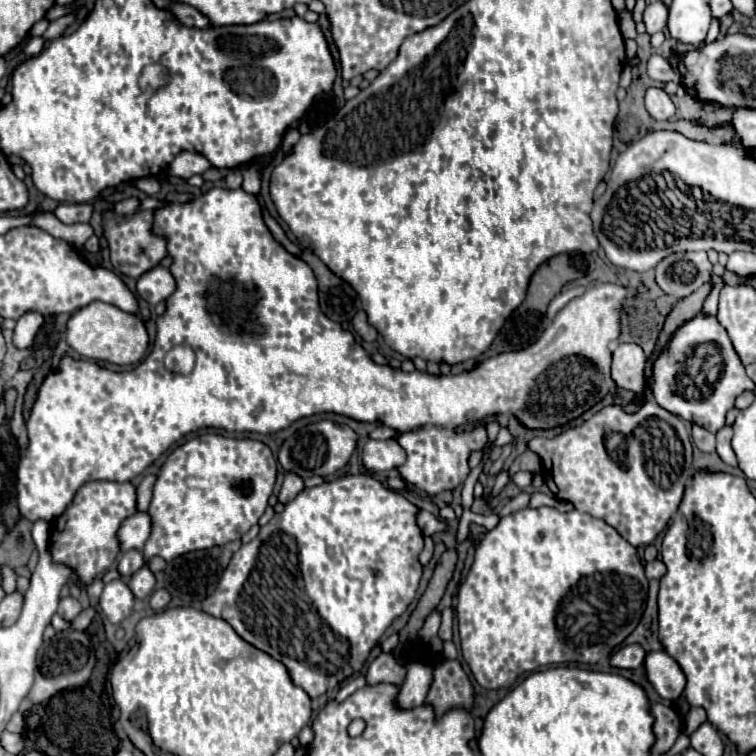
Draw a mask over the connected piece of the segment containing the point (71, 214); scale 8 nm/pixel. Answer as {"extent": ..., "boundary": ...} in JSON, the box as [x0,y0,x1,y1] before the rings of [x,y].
{"extent":[52,202,92,224],"boundary":[[[62,202],[58,204],[52,214],[64,222],[64,224],[74,224],[74,222],[88,222],[92,216],[92,206],[90,204],[68,204]]]}

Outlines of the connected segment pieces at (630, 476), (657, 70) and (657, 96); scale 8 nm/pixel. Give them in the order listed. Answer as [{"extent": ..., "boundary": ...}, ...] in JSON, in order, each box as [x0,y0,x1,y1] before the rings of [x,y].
[{"extent":[528,402,692,548],"boundary":[[[644,402],[644,404],[640,406],[640,410],[634,412],[634,414],[624,412],[622,406],[610,404],[610,406],[602,408],[600,412],[596,412],[590,420],[582,422],[580,426],[574,426],[574,428],[570,426],[570,428],[566,428],[562,434],[554,436],[554,438],[540,438],[540,436],[532,438],[532,440],[528,442],[528,448],[530,448],[532,452],[536,452],[536,454],[542,458],[542,478],[544,478],[544,482],[548,484],[548,488],[552,490],[552,494],[554,494],[558,500],[566,500],[566,502],[570,502],[576,510],[580,510],[580,512],[584,512],[584,514],[590,514],[590,516],[594,516],[594,518],[600,518],[600,520],[608,522],[624,540],[628,540],[628,542],[630,542],[632,546],[636,546],[636,548],[638,548],[638,546],[648,546],[648,544],[652,544],[654,538],[668,526],[668,520],[674,516],[674,512],[678,510],[678,504],[680,504],[680,500],[682,500],[682,492],[684,492],[684,486],[686,486],[686,478],[692,476],[692,442],[690,442],[690,436],[688,436],[686,426],[684,426],[684,420],[678,418],[678,416],[674,416],[674,414],[670,414],[668,410],[660,408],[656,402]]]},{"extent":[646,55,678,82],"boundary":[[[653,55],[649,58],[646,68],[648,76],[654,80],[662,80],[662,82],[678,82],[676,72],[672,72],[669,63],[660,55]]]},{"extent":[646,88,674,120],"boundary":[[[662,88],[646,90],[646,110],[654,120],[668,120],[674,116],[674,104]]]}]

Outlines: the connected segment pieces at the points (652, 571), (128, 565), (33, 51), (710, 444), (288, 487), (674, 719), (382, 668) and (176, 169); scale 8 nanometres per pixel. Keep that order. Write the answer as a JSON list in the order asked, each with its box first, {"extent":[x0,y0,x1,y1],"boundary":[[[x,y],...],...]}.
[{"extent":[644,560,666,580],"boundary":[[[652,560],[652,562],[646,562],[644,566],[644,572],[646,572],[646,578],[652,580],[652,578],[662,578],[666,574],[666,566],[662,560]]]},{"extent":[118,550,144,580],"boundary":[[[128,550],[118,560],[118,572],[124,580],[130,578],[142,566],[144,566],[144,558],[142,558],[142,552],[138,552],[138,550]]]},{"extent":[24,36,45,57],"boundary":[[[32,36],[29,38],[24,48],[24,53],[26,54],[27,57],[38,55],[43,50],[44,43],[45,41],[41,36],[39,37]]]},{"extent":[692,424,716,452],"boundary":[[[694,424],[692,426],[692,438],[694,438],[694,444],[702,452],[714,452],[714,448],[716,448],[716,436],[712,432],[708,432],[706,428]]]},{"extent":[278,474,304,504],"boundary":[[[286,474],[286,478],[284,478],[284,484],[282,484],[282,490],[280,490],[280,494],[278,494],[278,500],[282,502],[282,504],[288,504],[288,502],[292,502],[300,492],[304,490],[304,480],[302,478],[298,478],[298,474]]]},{"extent":[650,702,682,754],"boundary":[[[660,702],[652,704],[650,712],[654,716],[654,736],[656,736],[656,742],[654,742],[650,752],[652,754],[664,754],[674,746],[676,738],[680,736],[682,720],[678,718],[678,714],[672,708],[668,708]]]},{"extent":[366,654,406,684],"boundary":[[[380,654],[370,664],[366,680],[368,680],[368,684],[378,684],[378,682],[400,684],[400,682],[404,682],[404,676],[406,676],[406,668],[396,664],[392,654]]]},{"extent":[168,152,210,180],"boundary":[[[182,152],[182,154],[178,154],[178,158],[174,158],[174,162],[170,164],[168,172],[172,172],[170,176],[188,180],[190,176],[200,174],[200,172],[204,172],[208,168],[210,168],[210,162],[208,162],[206,156],[194,154],[194,152]]]}]

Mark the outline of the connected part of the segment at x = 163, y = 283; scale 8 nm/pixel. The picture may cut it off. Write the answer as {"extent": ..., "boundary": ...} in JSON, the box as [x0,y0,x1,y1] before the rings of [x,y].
{"extent":[136,266,176,304],"boundary":[[[162,266],[148,270],[136,280],[136,294],[150,304],[158,304],[166,300],[174,292],[174,288],[176,284],[172,274],[168,272],[168,268],[162,268]]]}

